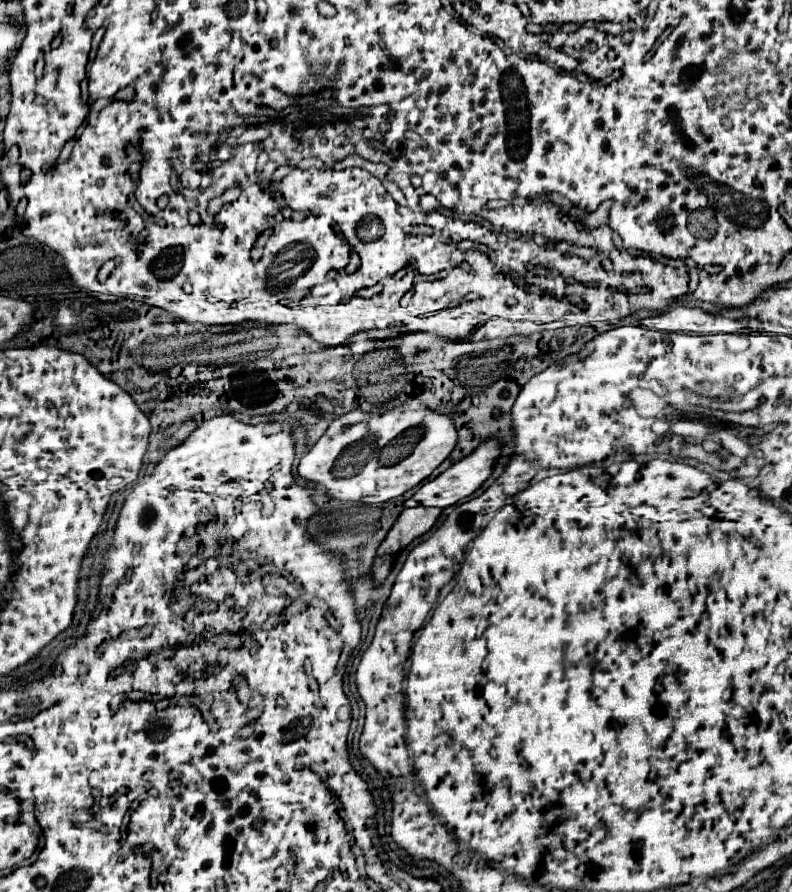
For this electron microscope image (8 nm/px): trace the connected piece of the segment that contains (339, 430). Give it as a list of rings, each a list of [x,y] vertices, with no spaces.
[[[418,399],[388,409],[386,413],[352,409],[338,417],[302,457],[298,473],[304,481],[326,489],[334,499],[382,503],[400,497],[430,477],[430,473],[454,451],[456,441],[458,429],[452,419],[430,411],[428,405]]]

